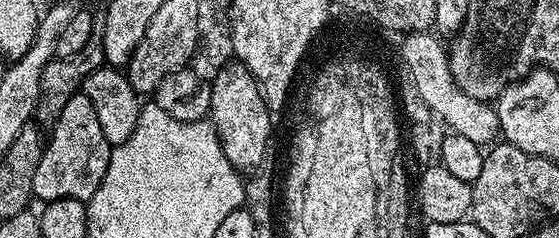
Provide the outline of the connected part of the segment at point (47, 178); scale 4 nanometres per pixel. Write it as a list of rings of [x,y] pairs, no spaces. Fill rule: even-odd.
[[[82,93],[69,97],[54,127],[50,128],[37,173],[33,173],[32,196],[36,200],[43,199],[44,204],[58,199],[91,199],[93,193],[97,193],[97,185],[101,185],[105,177],[105,169],[109,169],[112,146],[105,141],[105,133],[101,133],[93,101]]]

